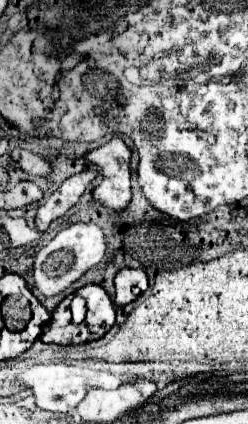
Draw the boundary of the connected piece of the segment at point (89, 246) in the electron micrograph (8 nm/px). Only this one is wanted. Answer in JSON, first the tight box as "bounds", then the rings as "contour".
{"bounds":[33,222,107,296],"contour":[[[75,222],[61,232],[55,234],[53,240],[49,240],[47,246],[43,246],[35,256],[33,266],[33,280],[37,290],[41,290],[45,296],[55,296],[63,292],[67,286],[71,286],[75,280],[79,280],[89,268],[97,266],[107,250],[107,240],[101,230],[101,226],[89,222]]]}

